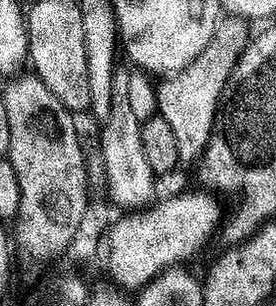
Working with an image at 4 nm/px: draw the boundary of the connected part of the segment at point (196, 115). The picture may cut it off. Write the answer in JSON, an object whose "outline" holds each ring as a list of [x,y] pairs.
{"outline":[[[227,17],[215,29],[215,35],[205,45],[203,52],[197,56],[183,71],[168,75],[156,86],[158,114],[169,121],[173,134],[177,136],[177,153],[179,162],[185,168],[194,168],[203,157],[207,143],[211,139],[211,130],[215,128],[215,117],[219,114],[219,104],[231,73],[244,47],[249,42],[248,24],[238,17]]]}

